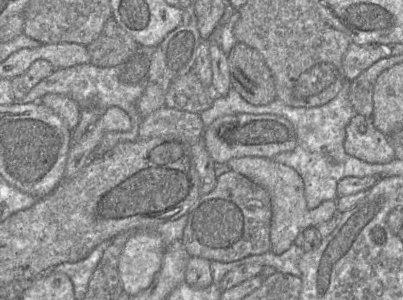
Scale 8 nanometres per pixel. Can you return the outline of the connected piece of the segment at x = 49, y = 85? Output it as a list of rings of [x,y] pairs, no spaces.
[[[91,63],[80,64],[73,67],[55,69],[49,76],[35,85],[22,99],[17,103],[31,103],[41,101],[42,97],[48,93],[55,93],[69,97],[77,102],[81,109],[91,108],[99,112],[104,112],[112,106],[122,108],[130,117],[132,128],[129,131],[111,131],[107,132],[101,143],[96,147],[92,158],[100,156],[107,152],[120,142],[136,141],[139,139],[139,129],[143,117],[138,111],[137,103],[145,90],[145,82],[129,84],[121,81],[120,76],[124,64],[113,67],[101,67]]]

